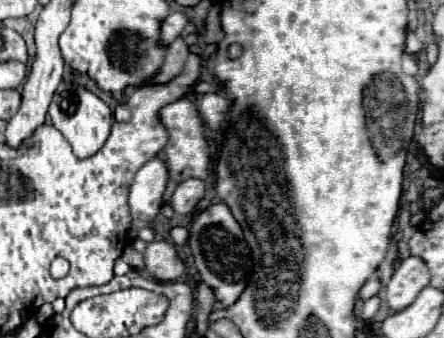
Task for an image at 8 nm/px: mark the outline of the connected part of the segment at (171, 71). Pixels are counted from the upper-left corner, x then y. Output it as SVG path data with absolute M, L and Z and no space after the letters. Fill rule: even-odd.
M178 36L178 38L168 46L168 54L166 54L164 66L162 66L162 70L152 78L152 82L164 84L164 82L172 80L174 76L178 76L178 72L182 72L182 68L184 68L184 62L186 62L186 58L188 58L188 52L190 52L190 50L188 50L184 38Z

